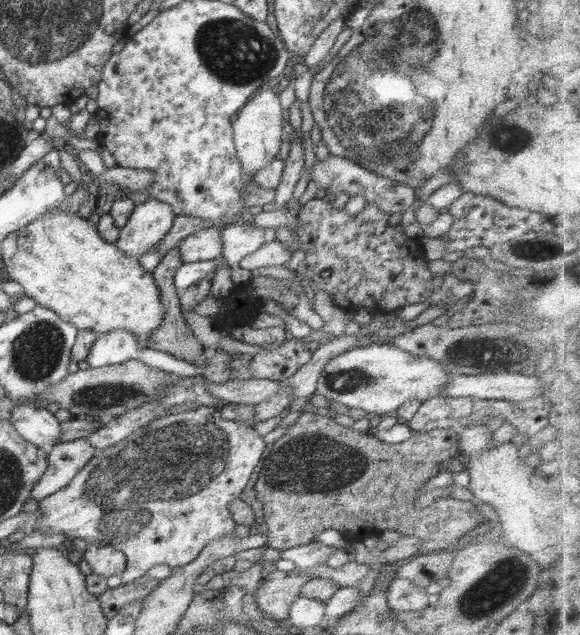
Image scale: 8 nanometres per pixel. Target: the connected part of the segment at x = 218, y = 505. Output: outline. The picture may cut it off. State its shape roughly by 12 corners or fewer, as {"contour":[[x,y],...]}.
{"contour":[[216,407],[156,417],[42,499],[123,585],[233,534],[266,444]]}

